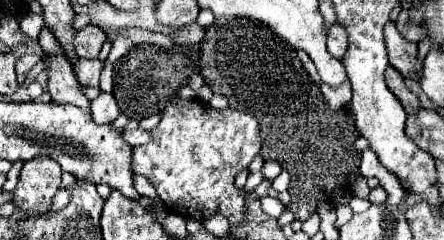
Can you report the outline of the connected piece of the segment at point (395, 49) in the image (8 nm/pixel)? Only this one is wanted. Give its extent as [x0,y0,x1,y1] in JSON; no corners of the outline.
[384,23,422,77]

